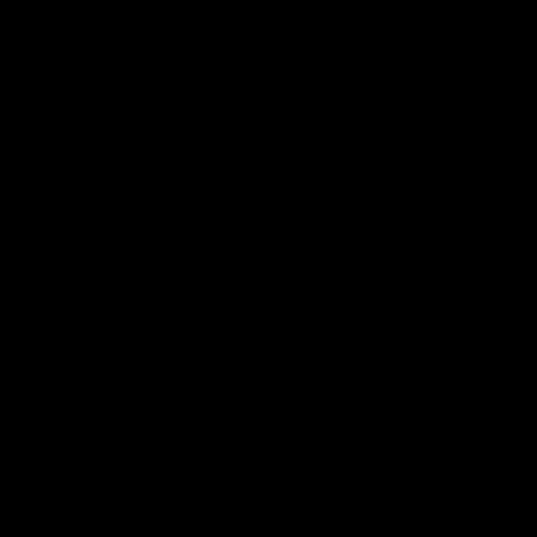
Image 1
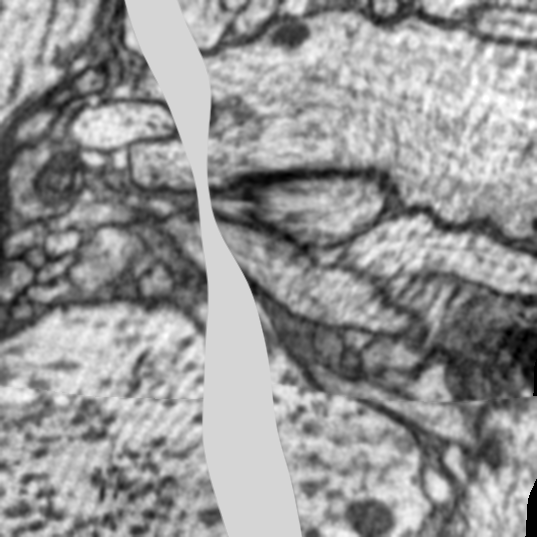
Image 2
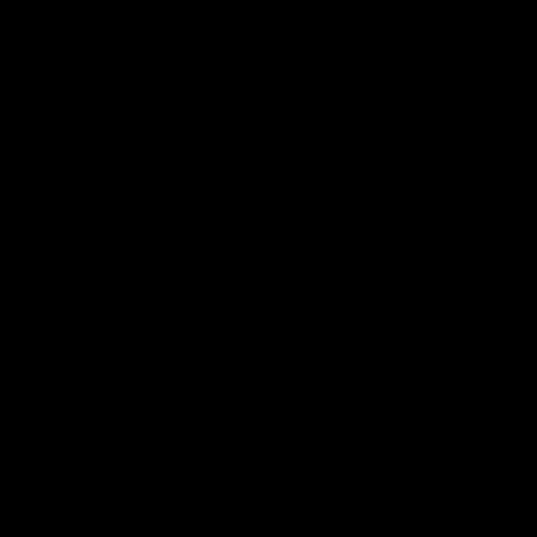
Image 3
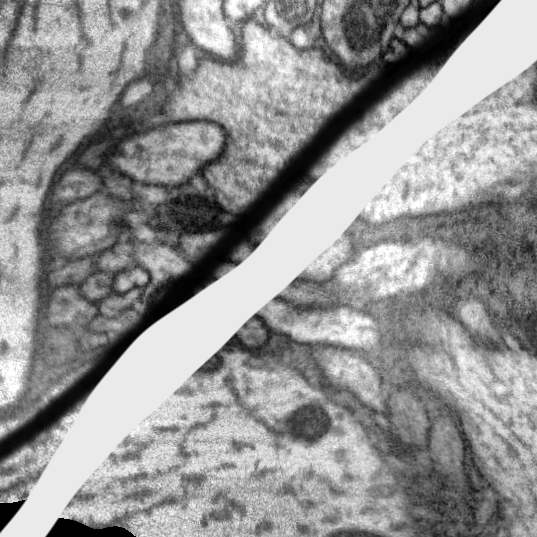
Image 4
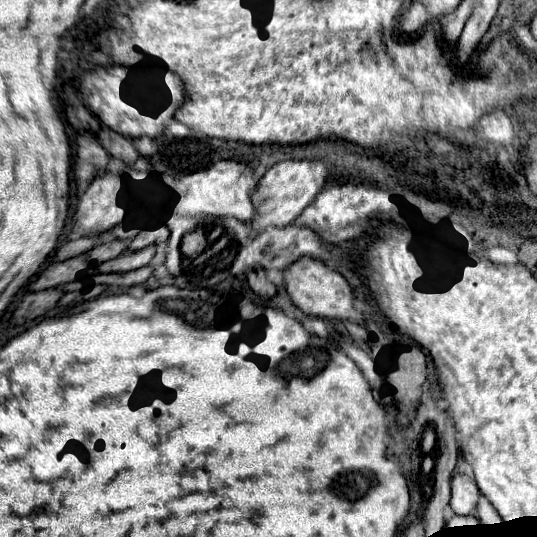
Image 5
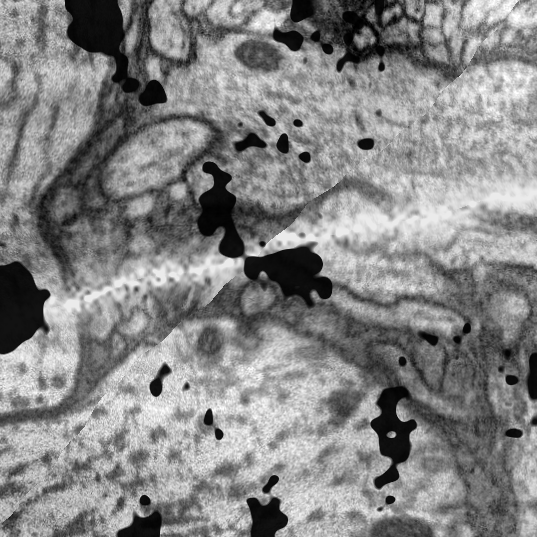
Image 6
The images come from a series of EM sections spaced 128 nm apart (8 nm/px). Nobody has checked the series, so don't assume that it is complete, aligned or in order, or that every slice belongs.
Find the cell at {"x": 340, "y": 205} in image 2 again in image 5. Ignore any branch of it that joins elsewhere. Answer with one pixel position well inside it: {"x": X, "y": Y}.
{"x": 283, "y": 193}

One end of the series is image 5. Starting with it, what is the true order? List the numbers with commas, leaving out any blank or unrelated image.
5, 4, 6, 2

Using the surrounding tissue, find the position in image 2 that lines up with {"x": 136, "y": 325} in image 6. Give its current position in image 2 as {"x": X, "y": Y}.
{"x": 43, "y": 294}

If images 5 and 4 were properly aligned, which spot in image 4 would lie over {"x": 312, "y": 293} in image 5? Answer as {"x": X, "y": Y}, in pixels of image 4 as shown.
{"x": 317, "y": 360}

